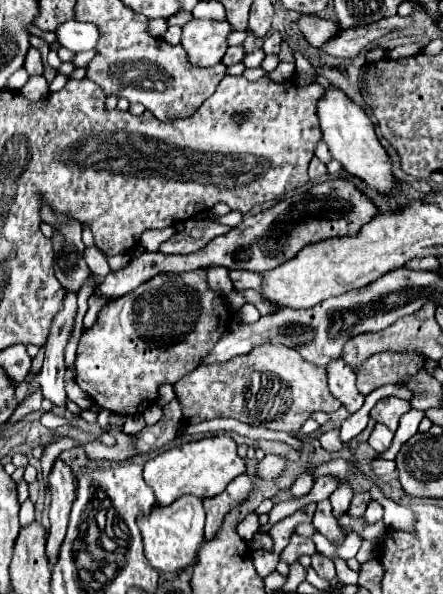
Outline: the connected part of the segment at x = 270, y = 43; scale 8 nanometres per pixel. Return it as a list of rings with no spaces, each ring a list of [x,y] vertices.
[[[274,30],[262,44],[262,50],[266,54],[278,54],[280,52],[280,44],[282,44],[282,34],[278,30]]]

